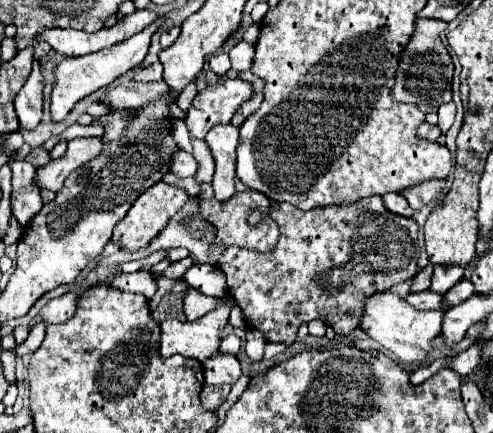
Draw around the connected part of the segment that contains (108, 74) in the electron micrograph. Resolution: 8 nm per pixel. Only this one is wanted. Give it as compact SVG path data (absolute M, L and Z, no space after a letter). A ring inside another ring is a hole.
M167 17L155 19L155 23L151 23L151 27L145 27L143 31L135 33L131 39L127 39L123 43L117 43L117 45L113 45L109 49L103 49L103 51L97 51L97 53L91 53L91 55L83 55L83 57L67 57L59 65L55 65L55 69L53 69L55 87L53 87L51 105L49 105L51 119L53 121L63 121L69 115L69 111L75 107L75 103L79 103L83 97L99 91L101 87L111 85L117 77L121 77L123 73L127 73L133 67L141 65L143 59L149 53L149 45L151 45L153 33L165 23L165 19Z

